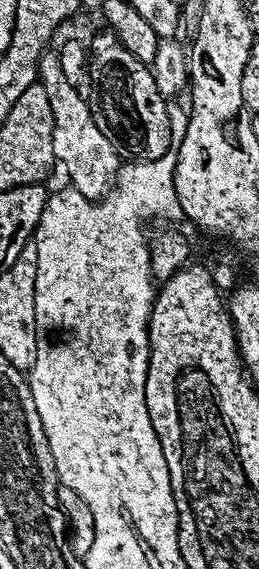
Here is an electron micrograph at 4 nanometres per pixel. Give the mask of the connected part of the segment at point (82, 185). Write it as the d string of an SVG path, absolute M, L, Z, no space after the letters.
M47 49L40 57L38 62L38 79L44 85L44 93L48 93L48 101L52 105L52 121L54 122L54 132L52 133L52 149L54 158L66 170L69 186L77 189L85 199L99 200L110 194L115 186L116 180L120 174L120 156L118 150L96 129L96 121L90 112L90 105L85 94L78 92L79 88L64 77L62 66L58 60L58 51Z

